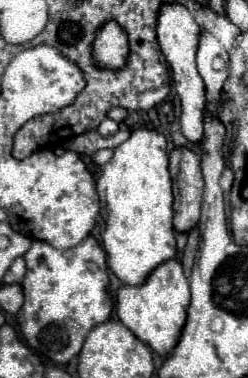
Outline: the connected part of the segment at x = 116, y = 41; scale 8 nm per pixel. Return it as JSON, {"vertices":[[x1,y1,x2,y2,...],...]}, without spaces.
{"vertices":[[107,22,93,42,95,60,101,68,123,68,127,60,127,36,115,22]]}

